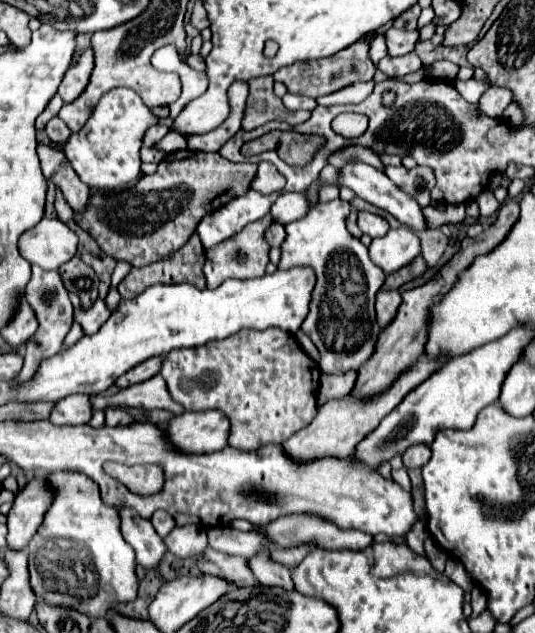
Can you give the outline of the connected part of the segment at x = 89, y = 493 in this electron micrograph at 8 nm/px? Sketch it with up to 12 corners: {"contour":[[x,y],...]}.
{"contour":[[46,474],[30,540],[38,600],[104,616],[136,598],[134,552],[100,488]]}

